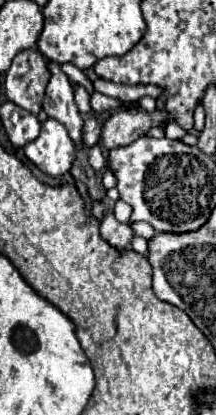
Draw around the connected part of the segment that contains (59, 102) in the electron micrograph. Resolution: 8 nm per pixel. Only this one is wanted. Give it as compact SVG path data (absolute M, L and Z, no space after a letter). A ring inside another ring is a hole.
M47 62L47 66L51 70L51 80L47 84L43 110L67 128L71 140L75 142L75 146L79 150L83 144L83 118L73 100L73 86L71 86L69 78L63 74L59 64Z

